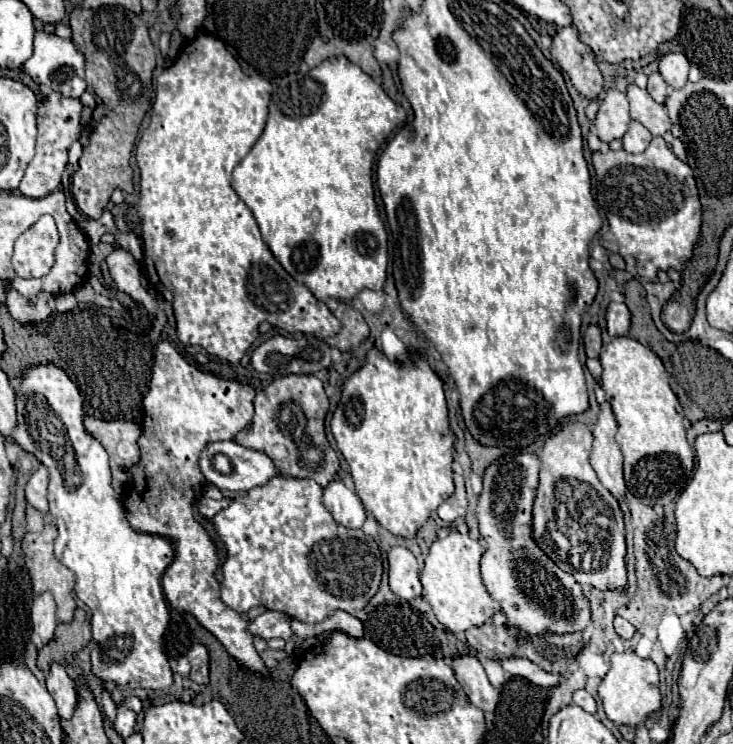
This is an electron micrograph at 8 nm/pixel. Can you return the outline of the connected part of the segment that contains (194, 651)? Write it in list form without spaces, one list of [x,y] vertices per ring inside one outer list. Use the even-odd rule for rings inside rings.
[[[193,644],[191,650],[187,652],[189,662],[191,662],[191,672],[189,678],[195,684],[207,684],[209,682],[209,652],[203,644]]]

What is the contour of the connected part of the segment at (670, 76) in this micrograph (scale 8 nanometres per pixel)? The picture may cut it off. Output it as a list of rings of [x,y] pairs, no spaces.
[[[669,52],[659,58],[659,74],[669,84],[669,88],[679,90],[687,84],[689,60],[681,52]]]

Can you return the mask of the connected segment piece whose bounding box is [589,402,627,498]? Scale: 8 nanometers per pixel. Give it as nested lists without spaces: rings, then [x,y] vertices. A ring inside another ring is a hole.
[[[603,402],[597,424],[593,428],[595,440],[593,440],[589,462],[595,468],[599,480],[611,490],[611,494],[615,498],[623,498],[627,488],[623,482],[623,468],[621,468],[623,458],[621,458],[619,444],[615,442],[615,434],[617,434],[615,414],[611,410],[611,404]]]

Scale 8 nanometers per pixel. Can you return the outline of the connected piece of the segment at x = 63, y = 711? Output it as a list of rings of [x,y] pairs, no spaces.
[[[51,664],[51,672],[47,674],[47,690],[57,702],[59,716],[61,718],[71,718],[77,706],[77,690],[75,682],[69,678],[65,666],[61,664]]]

